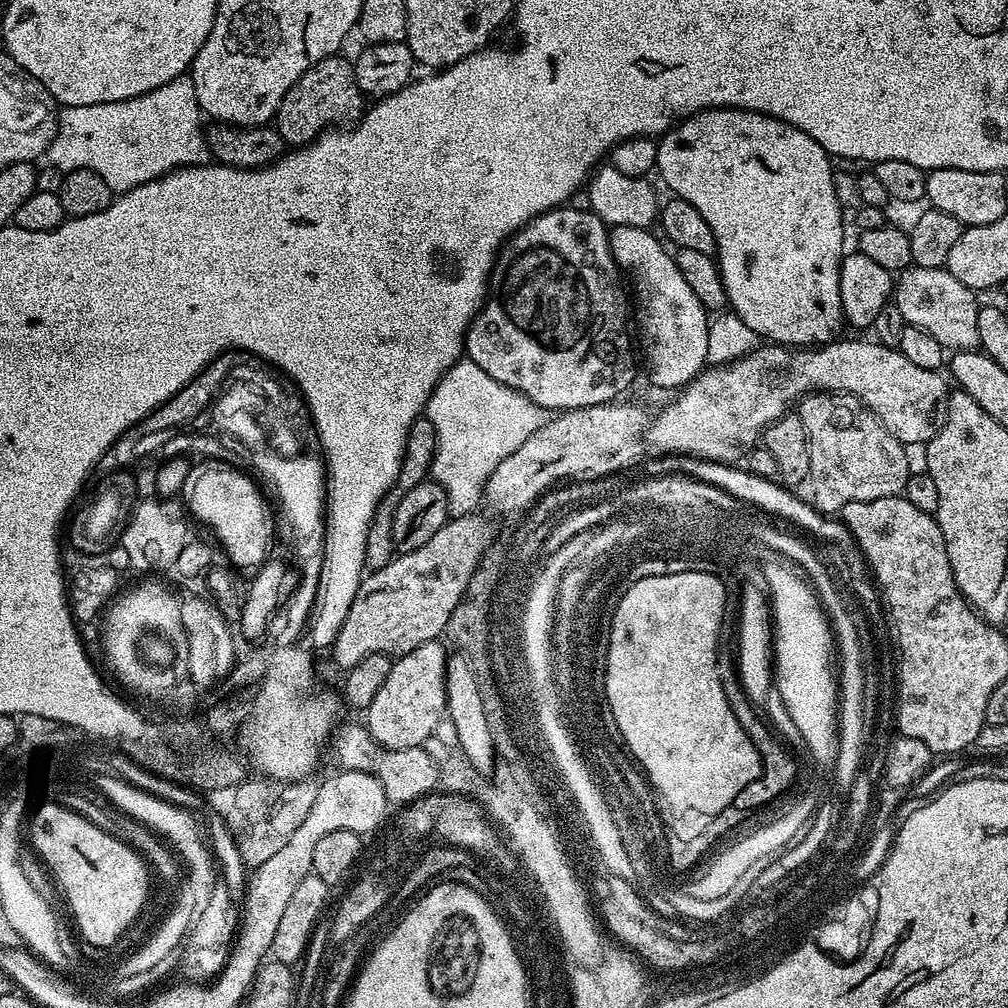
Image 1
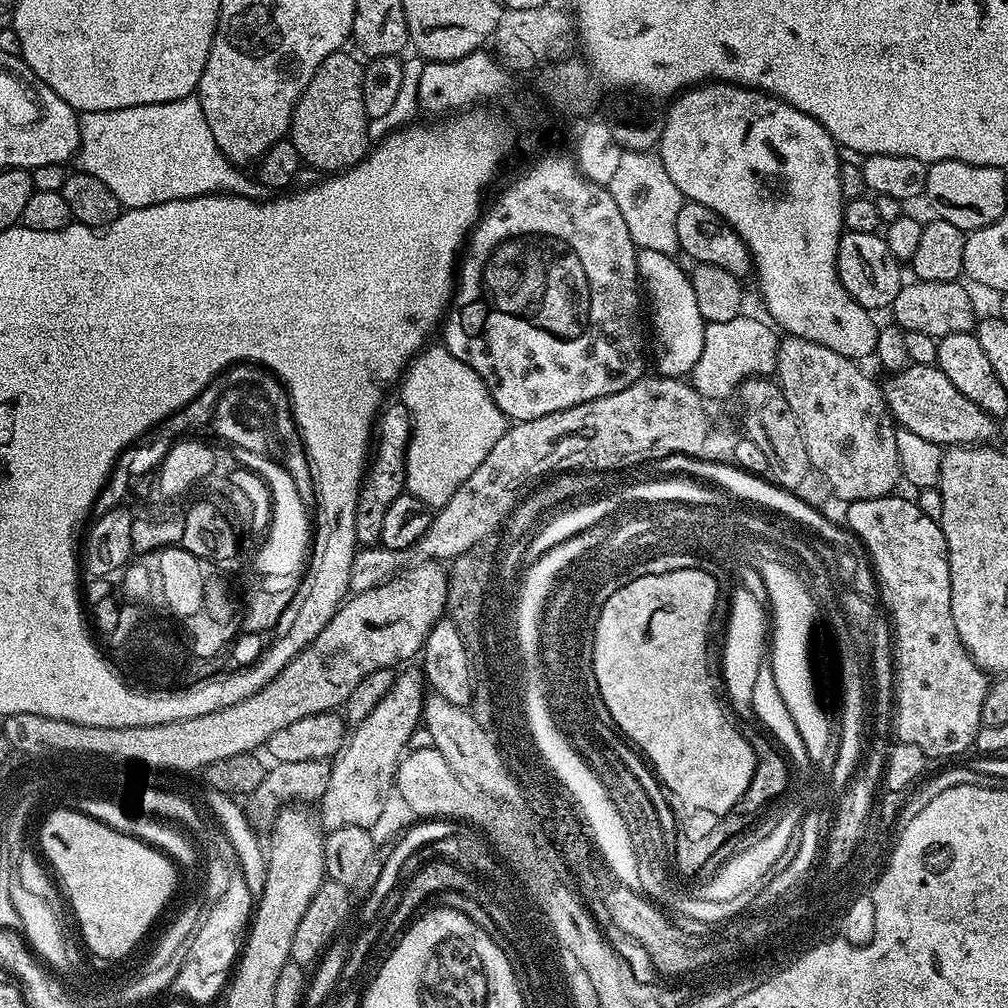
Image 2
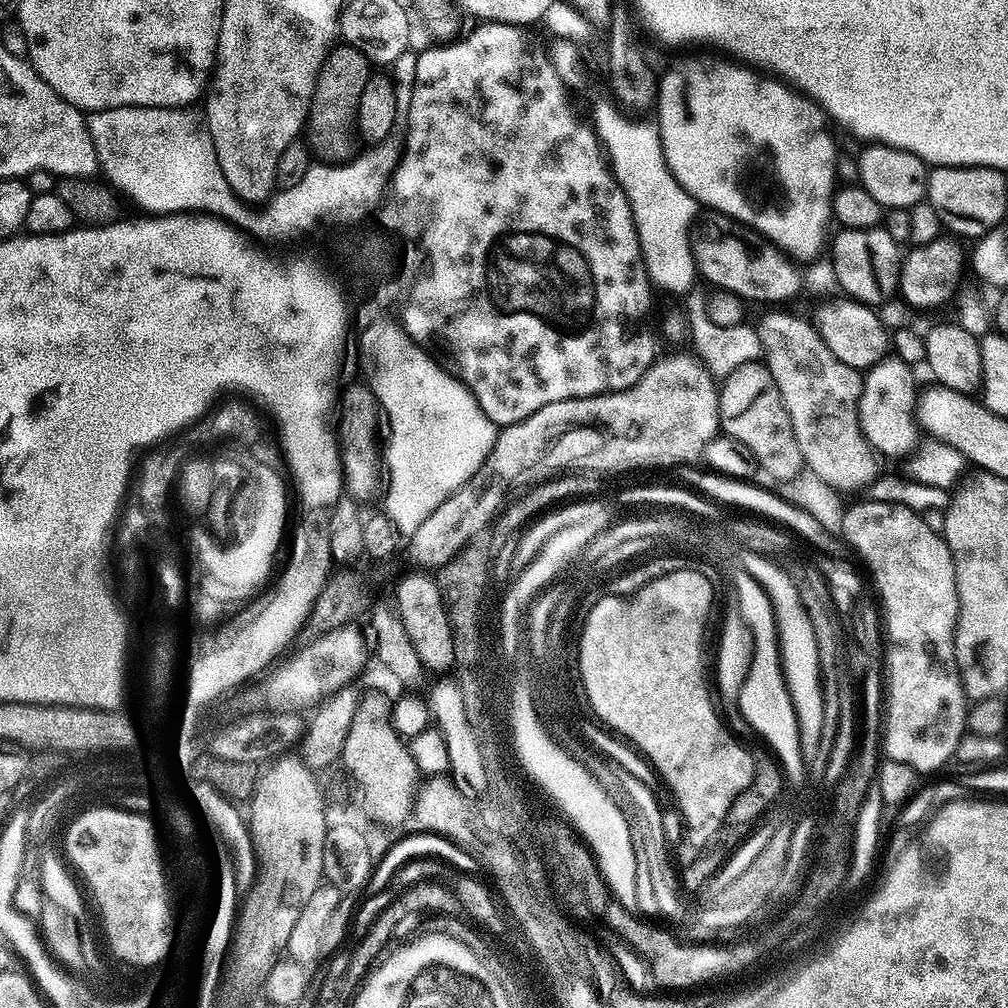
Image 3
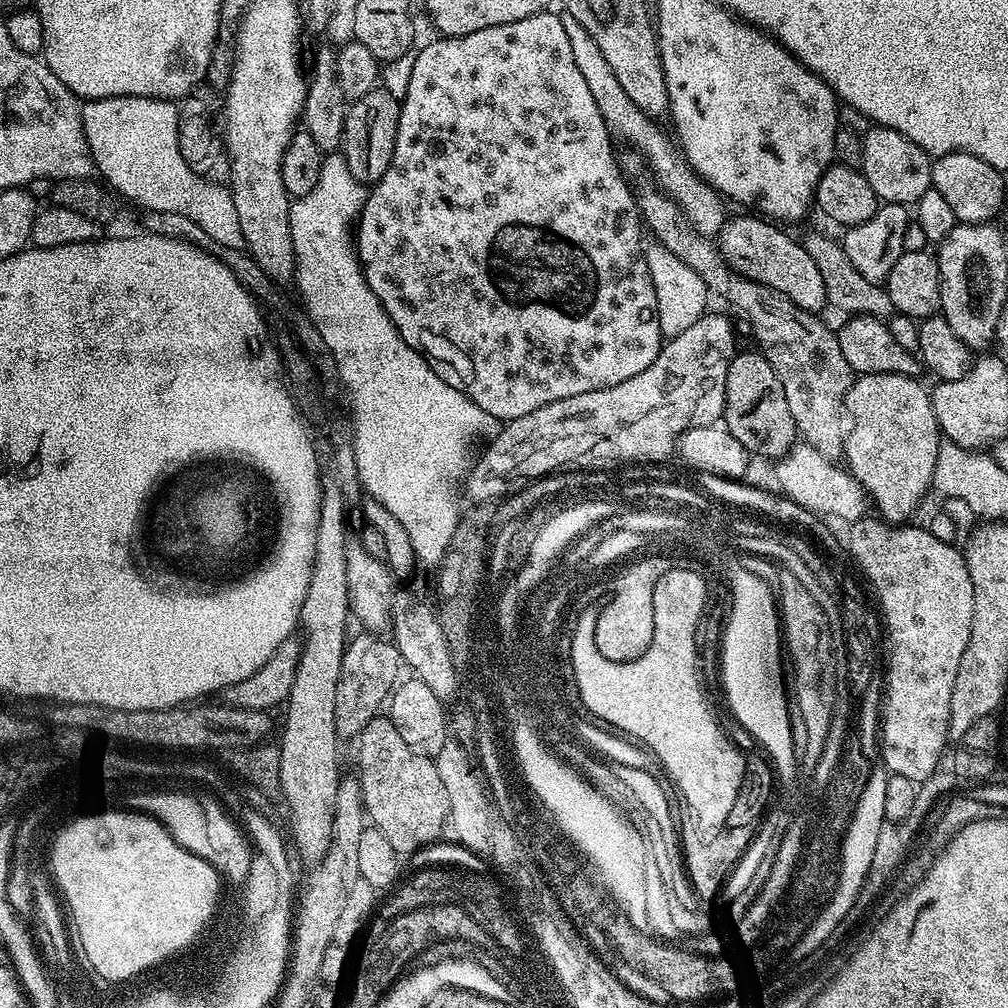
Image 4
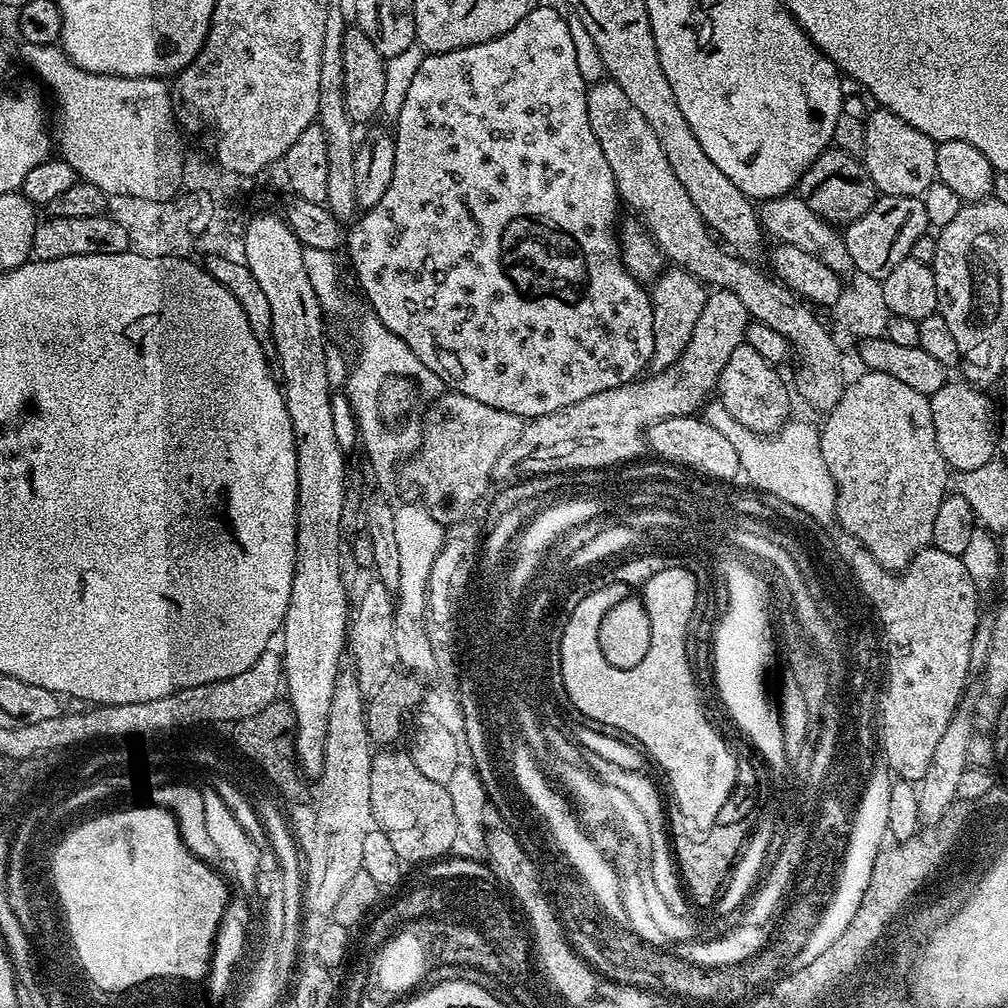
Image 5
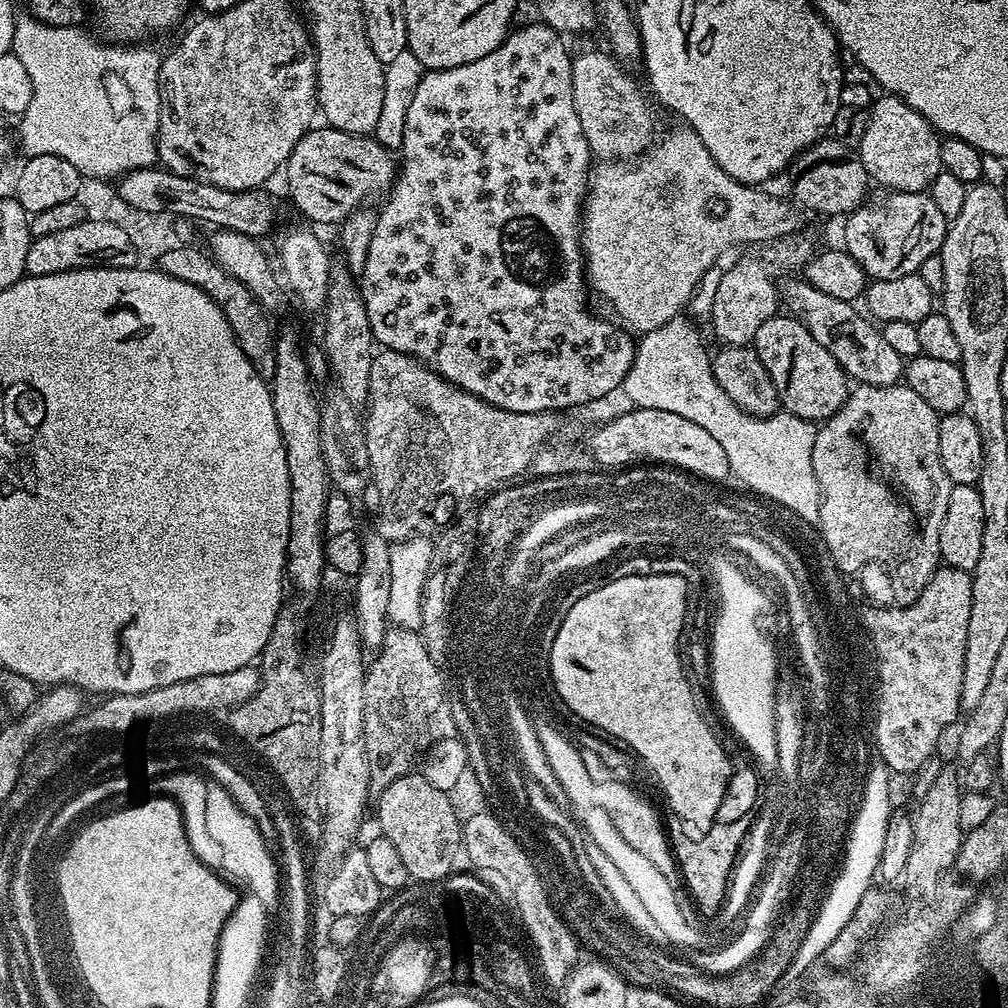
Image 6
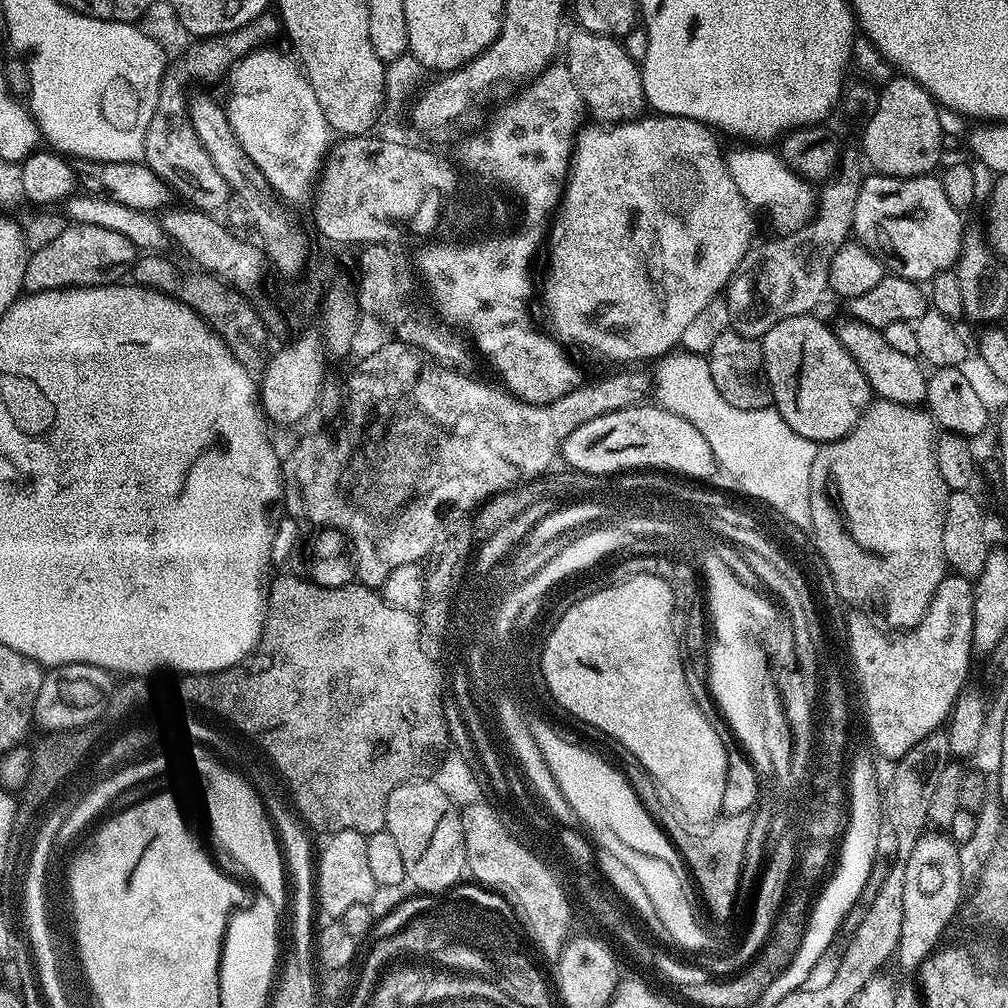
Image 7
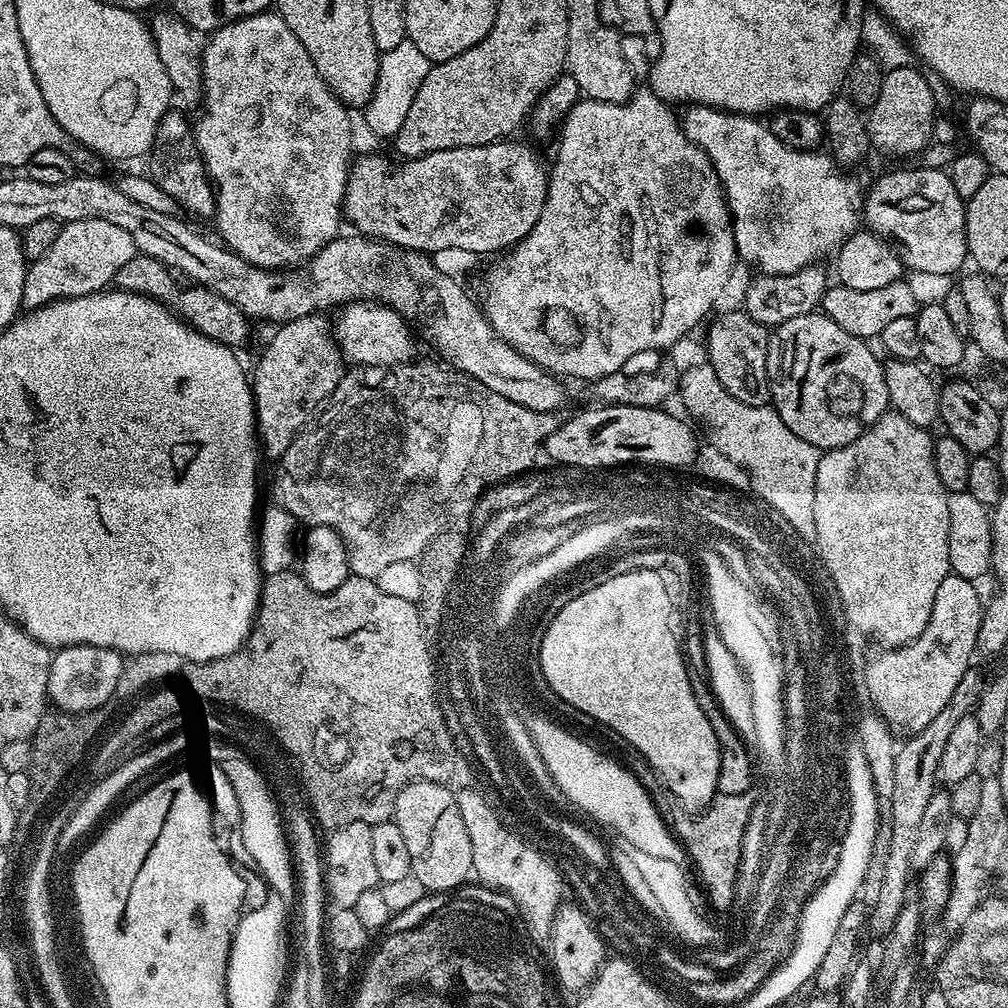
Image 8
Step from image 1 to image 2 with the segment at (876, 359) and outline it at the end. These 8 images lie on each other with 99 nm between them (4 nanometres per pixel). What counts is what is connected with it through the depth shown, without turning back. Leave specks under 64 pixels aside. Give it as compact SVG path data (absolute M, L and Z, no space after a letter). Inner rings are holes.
M909 363L908 367L900 369L899 372L887 378L889 379L888 385L885 383L882 388L884 400L888 404L893 421L899 427L912 431L919 437L939 446L984 446L995 441L992 439L996 436L997 421L987 416L978 406L974 406L974 402L970 402L966 394L957 390L954 382L950 382L950 378L946 378L946 374L942 374L942 370L935 364Z

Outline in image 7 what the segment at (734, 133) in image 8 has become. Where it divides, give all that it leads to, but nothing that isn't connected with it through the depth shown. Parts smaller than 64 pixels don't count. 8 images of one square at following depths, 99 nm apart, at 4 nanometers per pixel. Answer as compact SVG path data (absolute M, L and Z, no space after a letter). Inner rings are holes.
M740 146L737 152L727 153L728 172L734 178L734 186L738 186L744 201L753 209L765 208L784 227L781 229L799 229L801 224L808 223L814 212L813 185L789 170L775 151L767 152L764 148L767 147Z

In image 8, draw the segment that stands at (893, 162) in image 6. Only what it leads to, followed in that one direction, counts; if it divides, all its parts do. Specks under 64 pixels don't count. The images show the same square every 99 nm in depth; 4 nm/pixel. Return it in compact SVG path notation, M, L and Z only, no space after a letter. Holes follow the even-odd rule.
M916 66L884 72L878 102L874 102L866 116L873 149L881 148L888 156L912 156L915 152L923 153L933 143L934 125L938 119L936 96L923 74Z

